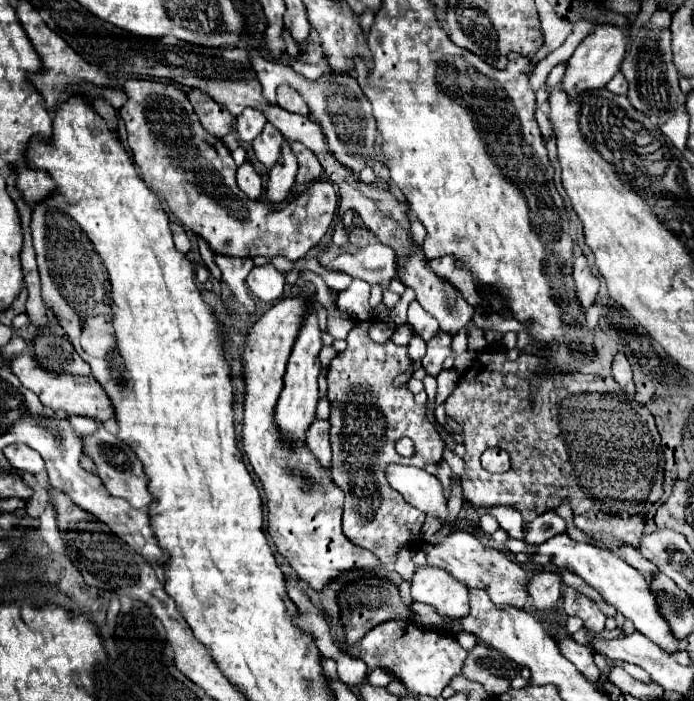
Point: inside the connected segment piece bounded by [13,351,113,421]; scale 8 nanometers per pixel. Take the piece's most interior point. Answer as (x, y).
(73, 394)

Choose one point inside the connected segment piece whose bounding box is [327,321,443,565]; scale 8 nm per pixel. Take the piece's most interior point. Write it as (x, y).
(369, 414)

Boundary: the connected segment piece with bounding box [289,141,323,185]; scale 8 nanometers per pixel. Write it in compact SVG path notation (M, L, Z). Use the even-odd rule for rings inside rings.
M289 141L291 151L295 153L297 161L299 161L299 171L297 171L297 185L307 185L317 181L323 175L323 167L319 163L319 159L315 157L315 153L311 149L307 149L305 145L301 145L299 141Z

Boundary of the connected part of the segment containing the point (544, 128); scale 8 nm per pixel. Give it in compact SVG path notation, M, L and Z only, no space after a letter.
M539 109L535 111L535 117L537 117L537 125L539 125L539 129L541 129L543 137L545 137L545 139L549 139L549 135L553 133L553 127L551 127L551 121L549 121L549 117L547 117L545 113L541 113Z

